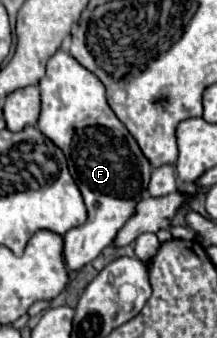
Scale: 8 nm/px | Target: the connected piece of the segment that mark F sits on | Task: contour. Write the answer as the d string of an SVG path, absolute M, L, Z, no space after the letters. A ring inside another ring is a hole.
M56 50L48 60L44 80L40 80L38 86L44 98L38 128L66 154L70 174L74 176L88 208L88 220L64 234L64 264L70 272L76 272L112 244L118 230L134 214L136 202L148 196L146 188L152 168L140 152L134 136L108 106L104 84L72 54Z

